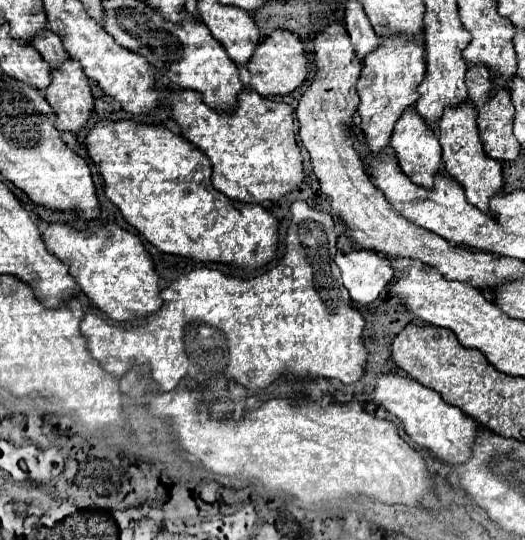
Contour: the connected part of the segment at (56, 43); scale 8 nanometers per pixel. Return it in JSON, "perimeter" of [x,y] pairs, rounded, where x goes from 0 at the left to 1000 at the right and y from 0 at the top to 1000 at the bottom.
{"perimeter":[[[86,57],[86,61],[74,61],[67,72],[63,72],[63,87],[78,98],[78,106],[97,120],[97,128],[112,128],[128,109],[128,94],[120,91],[120,80],[116,72],[97,61],[97,57]]]}

